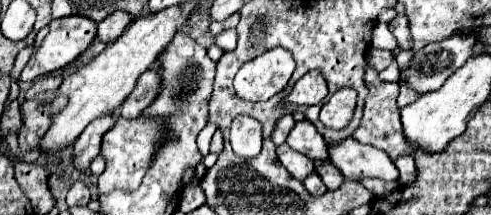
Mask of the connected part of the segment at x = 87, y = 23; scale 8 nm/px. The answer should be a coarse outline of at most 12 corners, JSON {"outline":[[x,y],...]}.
{"outline":[[83,16],[51,20],[23,82],[65,68],[97,38]]}

